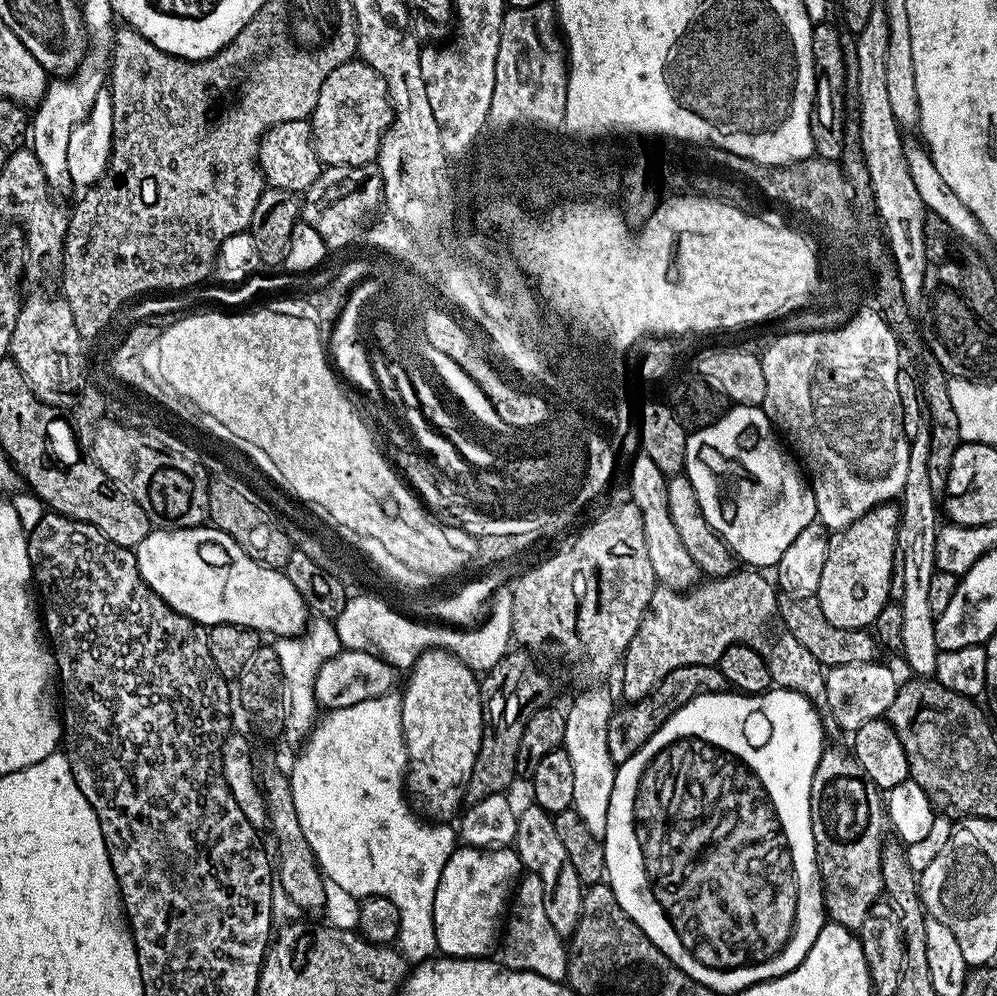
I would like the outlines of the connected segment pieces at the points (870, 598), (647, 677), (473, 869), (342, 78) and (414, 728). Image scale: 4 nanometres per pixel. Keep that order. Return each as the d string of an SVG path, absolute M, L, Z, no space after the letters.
M889 502L871 508L850 526L829 535L826 566L822 566L822 579L818 582L815 598L830 626L846 630L871 629L871 624L890 604L890 578L894 554L898 551L899 526L900 509Z
M734 570L729 576L708 578L687 590L657 587L640 629L624 651L619 676L628 702L645 700L676 668L716 664L730 646L745 644L762 654L775 687L802 694L817 709L827 709L824 665L786 630L773 581L769 577L768 581L763 571L744 571L748 572Z
M457 847L450 854L434 894L434 930L437 949L445 956L479 960L497 947L506 909L520 883L522 865L515 847Z
M359 58L346 61L338 70L330 70L330 78L322 82L322 90L318 94L318 102L310 117L312 141L321 165L349 164L362 166L373 163L377 159L380 143L386 130L392 124L392 104L388 100L388 87L384 79Z
M430 648L421 654L412 665L410 675L412 677L409 678L404 692L402 691L400 701L404 745L410 761L410 784L411 787L412 784L416 787L417 794L424 799L424 808L429 812L429 817L455 817L464 800L464 790L470 782L470 774L474 770L480 739L484 733L482 684L477 673L473 672L470 666L466 666L466 662L457 658L453 652L446 652L442 648Z

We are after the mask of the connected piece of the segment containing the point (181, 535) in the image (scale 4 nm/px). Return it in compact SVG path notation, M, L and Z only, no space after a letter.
M214 526L198 528L165 528L157 527L149 532L146 538L135 548L138 570L148 586L160 598L166 601L175 612L190 617L196 624L211 626L214 624L237 624L243 628L253 628L254 631L267 634L273 632L273 637L299 635L307 627L309 610L302 594L294 590L294 582L286 578L278 568L265 568L230 534L218 530Z

